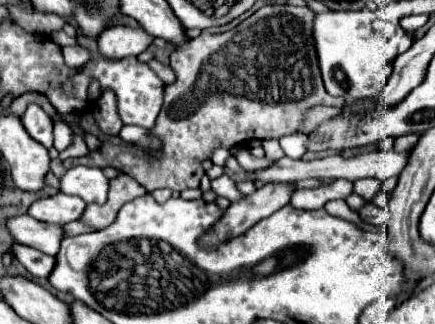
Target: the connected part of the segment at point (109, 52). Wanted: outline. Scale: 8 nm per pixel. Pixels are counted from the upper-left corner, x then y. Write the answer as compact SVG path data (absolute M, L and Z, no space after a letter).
M121 26L121 28L107 28L97 40L97 48L103 58L117 60L141 54L143 50L147 50L151 42L153 38L143 28Z

